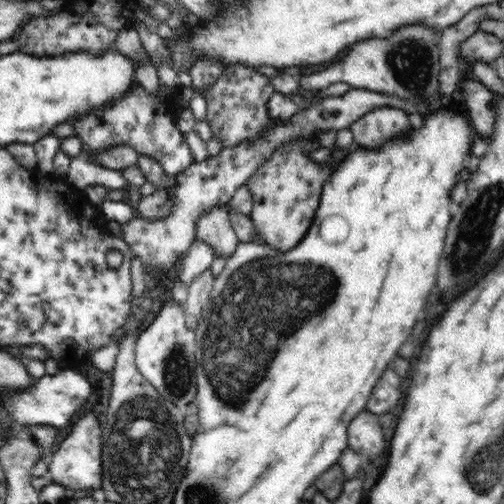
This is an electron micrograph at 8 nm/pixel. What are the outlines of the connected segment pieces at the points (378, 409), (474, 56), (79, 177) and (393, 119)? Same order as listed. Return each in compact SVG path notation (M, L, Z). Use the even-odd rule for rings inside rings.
M391 365L384 369L384 374L381 374L378 384L374 386L365 411L369 411L376 416L389 411L391 413L402 398L402 392L400 392L401 381L402 377L394 371Z
M478 30L461 45L461 58L492 64L503 55L503 40L498 36Z
M83 156L71 157L69 172L65 178L68 183L80 190L83 190L86 186L96 186L96 184L102 184L109 190L126 190L129 187L128 180L124 178L121 170L101 167Z
M389 106L378 107L368 111L349 126L355 140L354 147L362 145L366 149L377 149L396 135L405 135L411 128L408 114L403 110Z

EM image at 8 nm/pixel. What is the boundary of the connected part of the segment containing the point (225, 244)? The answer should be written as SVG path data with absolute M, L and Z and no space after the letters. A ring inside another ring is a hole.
M214 205L202 213L196 221L197 240L212 246L215 257L230 257L239 243L237 234L229 221L227 207Z

